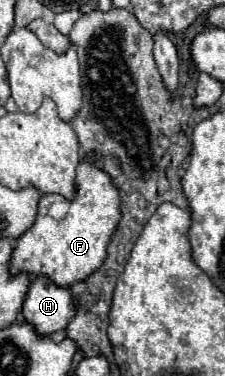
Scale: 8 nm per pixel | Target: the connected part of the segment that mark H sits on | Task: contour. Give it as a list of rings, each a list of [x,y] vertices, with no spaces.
[[[37,277],[23,303],[23,317],[29,323],[35,323],[43,335],[51,335],[59,329],[65,329],[75,317],[75,299],[69,287],[59,287],[47,277]]]

